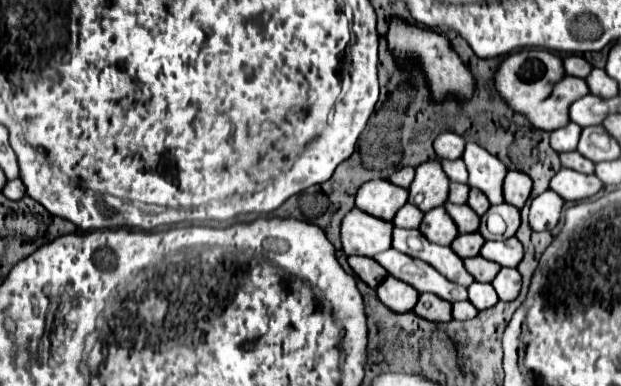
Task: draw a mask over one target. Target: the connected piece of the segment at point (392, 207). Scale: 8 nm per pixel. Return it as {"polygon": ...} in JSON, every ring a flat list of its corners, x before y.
{"polygon":[[370,179,362,183,356,193,356,207,384,221,392,221,406,201,408,191,386,179]]}

